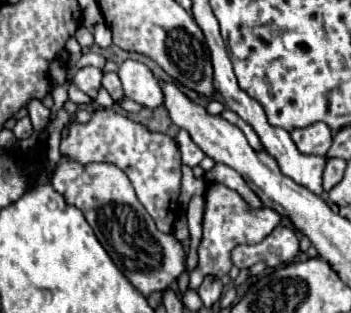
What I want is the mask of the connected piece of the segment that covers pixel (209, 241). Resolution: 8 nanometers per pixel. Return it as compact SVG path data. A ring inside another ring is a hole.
M211 182L205 194L205 216L203 216L203 240L199 246L199 266L197 270L189 272L189 288L197 290L199 284L203 282L203 276L213 274L223 278L231 270L231 250L237 244L251 244L251 242L261 242L267 234L273 232L273 228L281 222L281 216L271 210L253 210L249 204L235 192L229 190L223 184Z

